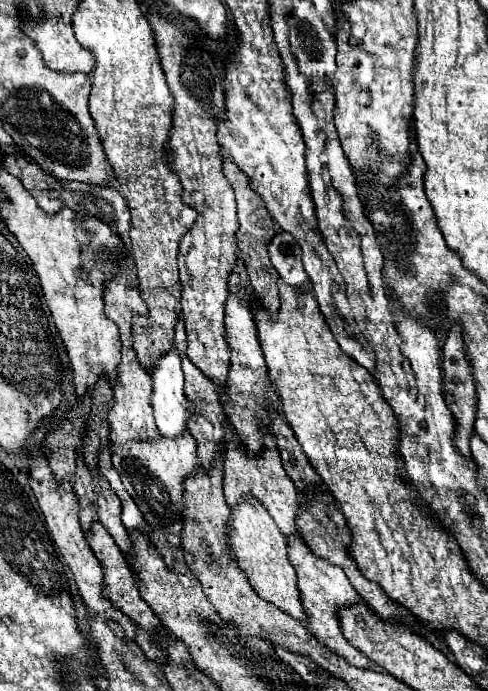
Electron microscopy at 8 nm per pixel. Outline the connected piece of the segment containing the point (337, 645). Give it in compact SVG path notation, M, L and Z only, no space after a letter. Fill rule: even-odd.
M288 535L288 561L290 565L296 569L298 575L298 591L300 591L300 599L302 599L302 607L308 615L306 621L306 629L312 637L316 637L324 647L332 649L336 655L344 657L350 665L354 667L362 667L362 669L372 669L372 661L366 659L364 655L360 655L360 651L356 651L342 635L340 625L336 623L336 607L340 607L340 603L352 603L352 599L360 599L356 595L356 591L352 589L352 585L348 583L344 571L340 571L340 567L332 565L330 561L324 561L320 557L316 557L308 545L304 543L304 539L300 535Z

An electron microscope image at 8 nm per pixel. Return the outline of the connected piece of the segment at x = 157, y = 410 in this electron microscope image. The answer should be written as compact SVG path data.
M176 349L162 353L150 369L152 409L156 427L164 437L178 437L192 417L192 403L184 395L184 375Z

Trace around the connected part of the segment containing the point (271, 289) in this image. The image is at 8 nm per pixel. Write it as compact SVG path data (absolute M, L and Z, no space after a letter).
M224 161L224 175L226 179L232 183L234 191L236 191L236 201L238 201L238 219L240 219L240 229L236 231L236 243L238 243L238 263L246 269L248 279L250 279L250 287L254 291L256 301L272 315L276 317L276 311L280 307L278 301L278 271L272 267L270 257L268 257L268 243L274 237L274 221L268 215L264 201L252 191L248 177L230 161Z

